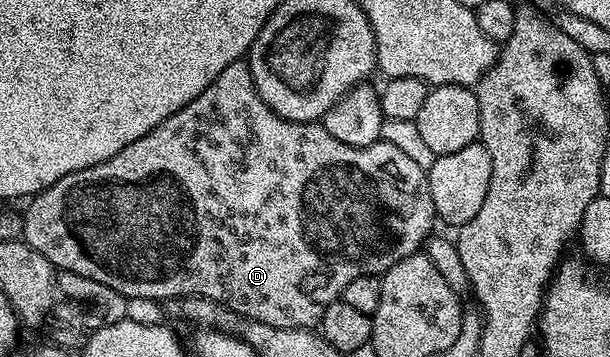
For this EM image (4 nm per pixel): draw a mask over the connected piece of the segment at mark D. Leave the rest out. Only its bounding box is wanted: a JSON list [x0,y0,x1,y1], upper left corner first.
[22,59,438,330]

